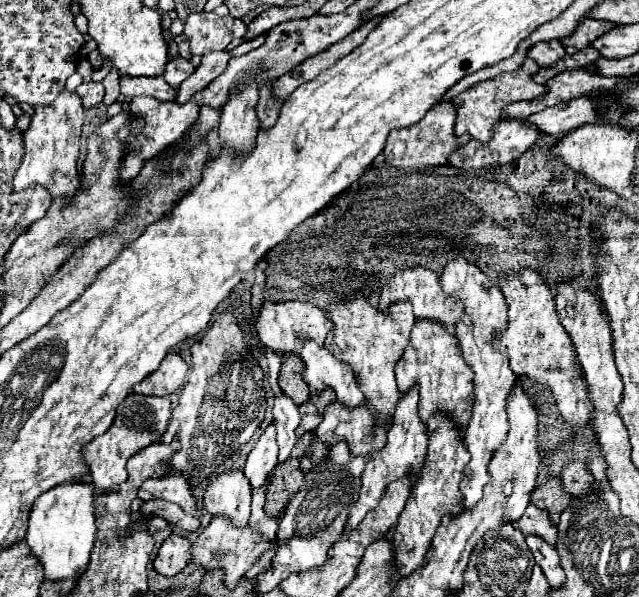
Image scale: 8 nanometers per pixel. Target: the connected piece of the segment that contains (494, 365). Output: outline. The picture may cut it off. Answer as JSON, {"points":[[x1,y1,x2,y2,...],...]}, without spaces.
{"points":[[453,258,445,264,443,272,439,274,439,282,449,296,457,296,465,304,465,314,469,316,471,324,463,324,461,320,455,324,455,334,461,342,463,356,473,370,473,416,465,432,465,442,471,452,471,462,467,464,469,478,463,482,463,504,471,508,479,502,483,494,483,486,489,482,487,464,491,454,505,442,509,432,509,418,507,418,507,396,515,386,515,372,509,366,509,356,501,350,501,336,507,330,507,302,501,290,483,274,475,264,467,262,465,258]]}

